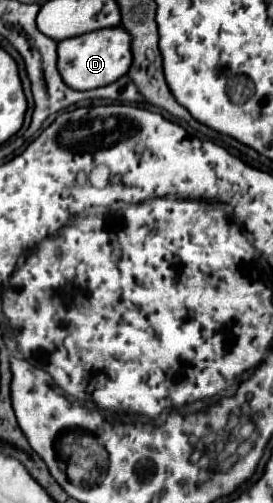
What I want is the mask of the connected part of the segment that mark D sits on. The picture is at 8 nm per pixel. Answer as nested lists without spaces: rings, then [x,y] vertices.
[[[122,26],[102,28],[74,38],[66,38],[58,42],[58,72],[64,84],[68,84],[74,90],[94,90],[112,84],[118,78],[122,78],[132,64],[130,44],[132,44],[132,36],[124,32]]]

